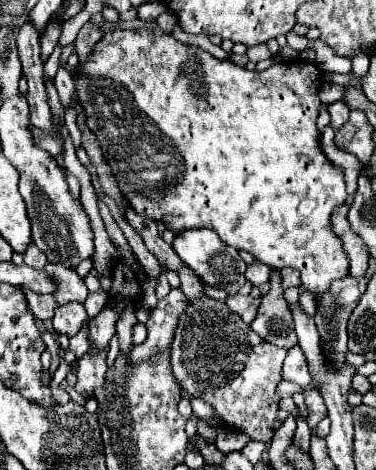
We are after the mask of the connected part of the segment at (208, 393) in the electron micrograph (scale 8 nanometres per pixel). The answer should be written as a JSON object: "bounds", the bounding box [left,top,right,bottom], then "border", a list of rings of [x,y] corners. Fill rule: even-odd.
{"bounds":[171,298,287,442],"border":[[[195,298],[179,318],[179,328],[171,344],[173,376],[191,398],[203,398],[213,406],[217,416],[247,434],[249,440],[271,442],[279,412],[277,386],[287,350],[275,348],[255,334],[239,314],[231,312],[225,302],[213,298]],[[243,344],[243,372],[241,372]]]}

